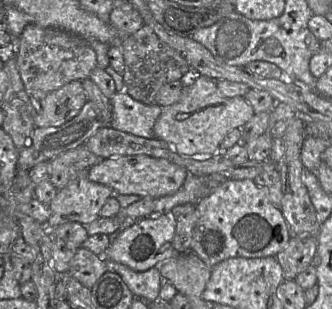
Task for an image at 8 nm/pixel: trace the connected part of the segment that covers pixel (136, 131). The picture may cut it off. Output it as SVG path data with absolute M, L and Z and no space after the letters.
M116 92L111 98L112 128L144 138L155 138L154 125L162 113L158 104L147 105L133 99L127 92Z

